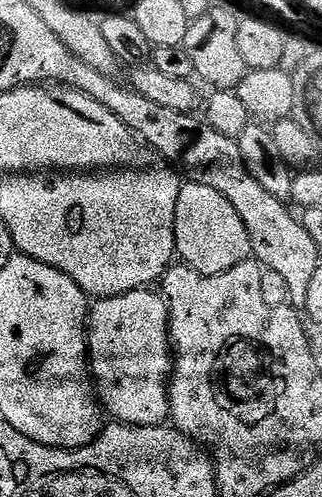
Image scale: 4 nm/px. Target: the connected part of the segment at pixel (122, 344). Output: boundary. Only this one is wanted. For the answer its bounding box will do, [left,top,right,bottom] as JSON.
[87,289,175,427]

